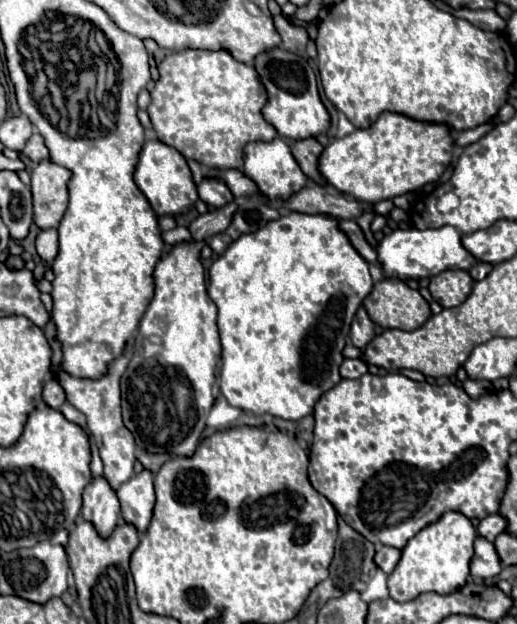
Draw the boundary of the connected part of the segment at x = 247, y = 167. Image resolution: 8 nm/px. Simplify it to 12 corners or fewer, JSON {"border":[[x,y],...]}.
{"border":[[282,138],[250,142],[244,172],[266,196],[290,196],[306,174]]}

